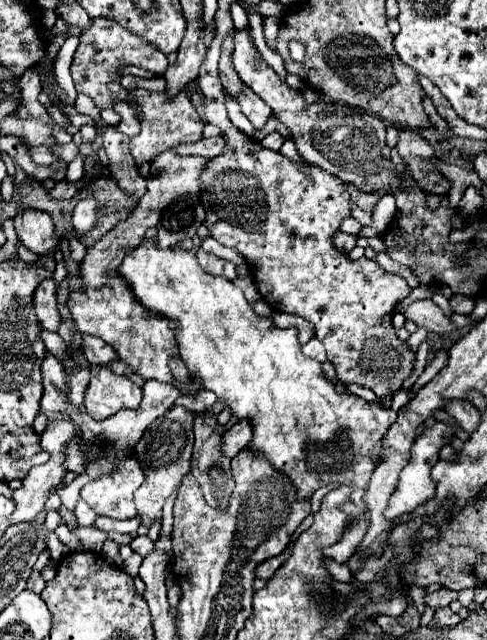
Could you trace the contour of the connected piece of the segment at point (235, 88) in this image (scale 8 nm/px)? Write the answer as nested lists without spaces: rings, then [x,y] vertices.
[[[221,55],[221,61],[219,61],[219,77],[221,77],[221,81],[223,81],[223,87],[227,89],[227,93],[229,93],[229,97],[233,99],[233,101],[237,101],[237,97],[241,95],[241,91],[243,91],[243,87],[245,87],[245,83],[241,81],[241,77],[237,75],[237,71],[229,71],[227,73],[227,69],[223,69],[223,55]]]

